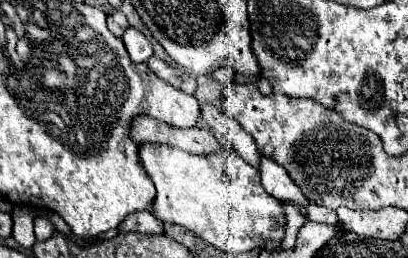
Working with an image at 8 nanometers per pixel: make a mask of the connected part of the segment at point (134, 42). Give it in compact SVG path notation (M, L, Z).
M130 27L122 37L126 51L134 63L144 63L152 57L152 43L134 27Z

